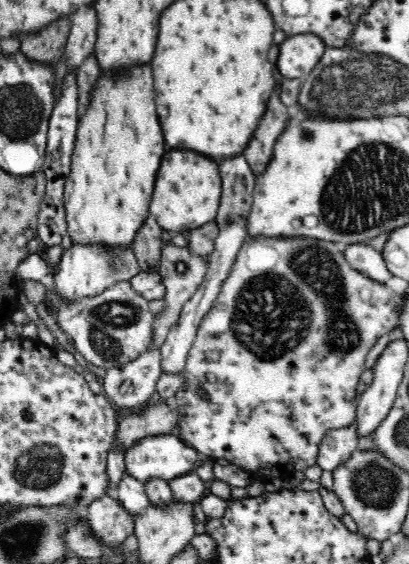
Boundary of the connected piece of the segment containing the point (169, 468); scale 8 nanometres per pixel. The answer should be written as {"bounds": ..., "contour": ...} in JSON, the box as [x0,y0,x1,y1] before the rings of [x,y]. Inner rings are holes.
{"bounds":[124,433,205,485],"contour":[[[175,433],[142,437],[140,441],[135,441],[134,446],[126,450],[124,455],[126,471],[134,478],[142,481],[144,485],[152,478],[160,478],[168,482],[189,471],[196,471],[202,458],[205,458],[203,454],[184,444]]]}

